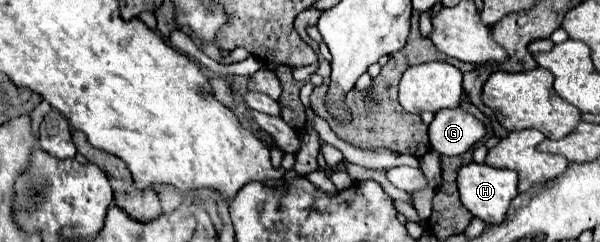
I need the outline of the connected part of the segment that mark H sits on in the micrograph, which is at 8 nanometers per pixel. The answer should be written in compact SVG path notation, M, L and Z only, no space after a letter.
M465 164L457 170L457 186L463 206L485 224L501 224L511 200L517 196L517 172L497 170L487 164Z

